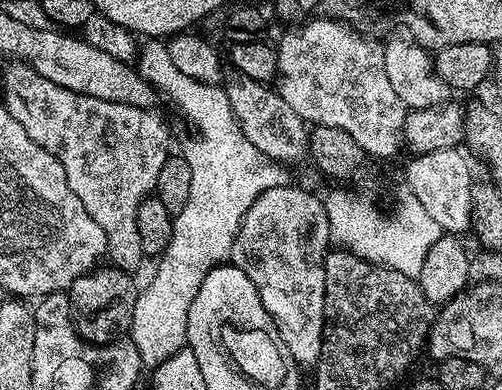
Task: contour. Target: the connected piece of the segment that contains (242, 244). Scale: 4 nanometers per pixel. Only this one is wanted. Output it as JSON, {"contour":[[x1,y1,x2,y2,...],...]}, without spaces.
{"contour":[[292,183,263,191,263,195,259,195,259,199,251,203,247,215,237,226,237,237,233,240,232,264,237,265,239,271,243,271,247,279,251,279,251,283,255,283,255,291,259,291,259,299,263,299,263,307,267,307,267,311,273,316,283,343,287,343,287,351,291,351,291,355,301,367,316,366,321,357,321,340,325,326,325,256,329,254,330,248,324,200,305,189,296,189]]}

